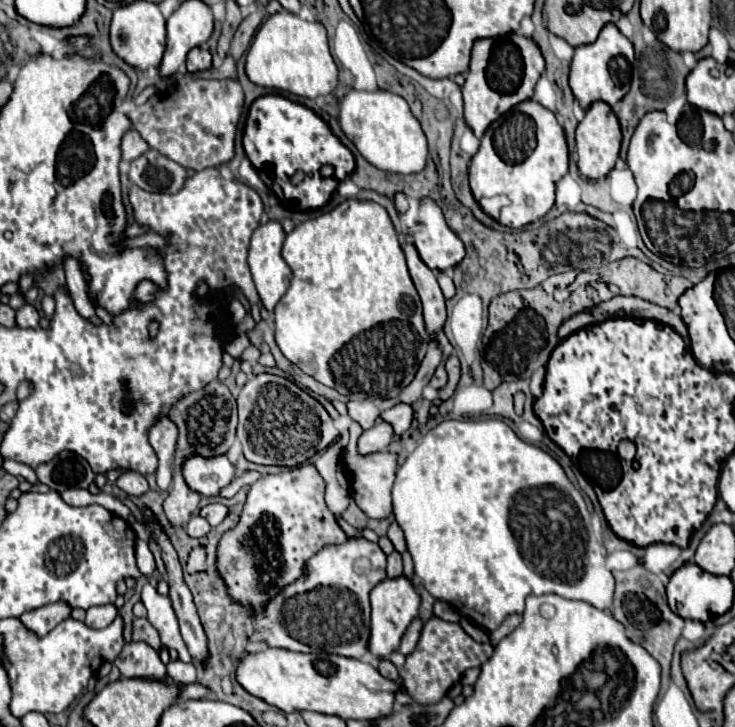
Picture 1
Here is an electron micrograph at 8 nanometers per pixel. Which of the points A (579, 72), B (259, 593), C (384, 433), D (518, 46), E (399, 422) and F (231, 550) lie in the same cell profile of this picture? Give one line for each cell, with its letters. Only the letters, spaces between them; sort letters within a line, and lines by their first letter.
A
B F
C
D
E

